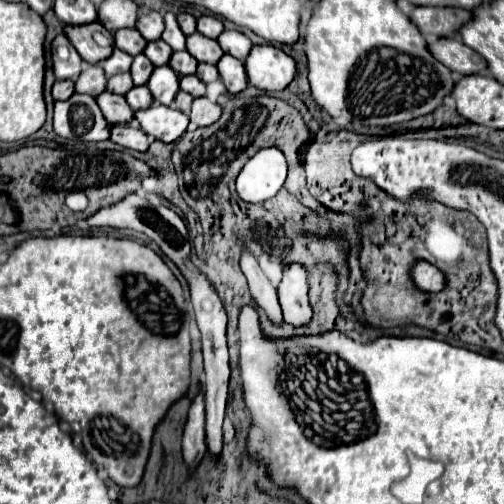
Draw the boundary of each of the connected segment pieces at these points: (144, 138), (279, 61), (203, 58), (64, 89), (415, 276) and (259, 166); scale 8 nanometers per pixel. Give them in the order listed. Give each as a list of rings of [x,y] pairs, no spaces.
[[[113,124],[111,126],[111,140],[131,148],[131,150],[139,150],[145,152],[149,148],[149,136],[143,134],[143,130],[139,130],[135,124]]]
[[[261,44],[251,48],[245,70],[249,84],[265,92],[275,92],[287,88],[293,80],[295,60],[271,44]]]
[[[197,32],[187,38],[187,52],[197,60],[197,62],[207,62],[207,64],[217,64],[219,58],[223,56],[223,50],[219,44],[211,38],[203,38]]]
[[[59,80],[59,82],[53,84],[53,90],[51,90],[53,100],[67,100],[67,98],[73,96],[73,92],[75,92],[73,80]]]
[[[417,260],[411,266],[411,280],[419,290],[429,294],[437,294],[445,288],[445,274],[425,260]]]
[[[261,148],[241,168],[235,188],[243,202],[265,202],[279,192],[287,176],[287,162],[279,148]]]

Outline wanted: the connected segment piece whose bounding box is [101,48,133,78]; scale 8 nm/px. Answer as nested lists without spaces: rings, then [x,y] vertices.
[[[113,48],[113,54],[111,54],[109,58],[105,58],[105,60],[101,62],[101,66],[103,66],[103,70],[105,70],[105,76],[109,78],[109,76],[113,76],[113,74],[117,74],[117,72],[129,72],[131,62],[133,62],[133,56],[125,54],[125,52],[119,52],[117,48]]]

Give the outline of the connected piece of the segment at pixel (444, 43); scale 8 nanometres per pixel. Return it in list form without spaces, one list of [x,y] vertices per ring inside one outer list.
[[[439,38],[437,42],[429,42],[427,50],[439,58],[441,64],[445,64],[449,70],[459,72],[459,74],[479,74],[487,72],[487,66],[475,50],[465,46],[459,38]]]

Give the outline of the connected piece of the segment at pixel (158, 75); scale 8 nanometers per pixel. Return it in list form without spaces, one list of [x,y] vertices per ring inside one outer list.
[[[159,66],[153,70],[149,82],[147,82],[147,88],[151,90],[153,94],[153,100],[159,102],[159,104],[173,104],[173,98],[179,90],[179,76],[169,68],[169,66]]]

